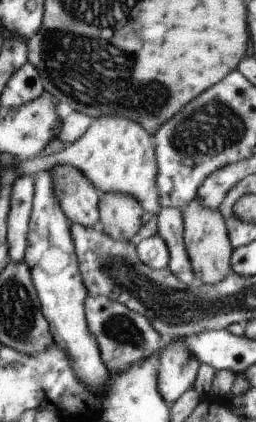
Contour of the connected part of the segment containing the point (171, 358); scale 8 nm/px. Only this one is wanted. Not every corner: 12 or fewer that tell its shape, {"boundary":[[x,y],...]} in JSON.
{"boundary":[[183,342],[157,360],[157,390],[171,406],[193,388],[199,360]]}

